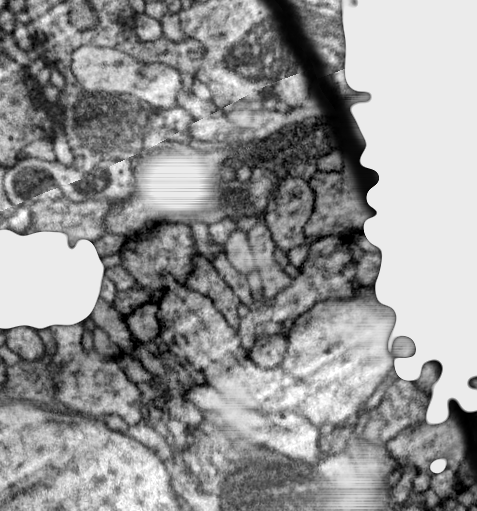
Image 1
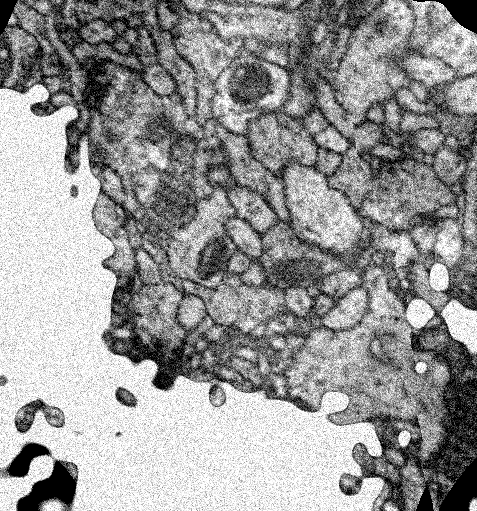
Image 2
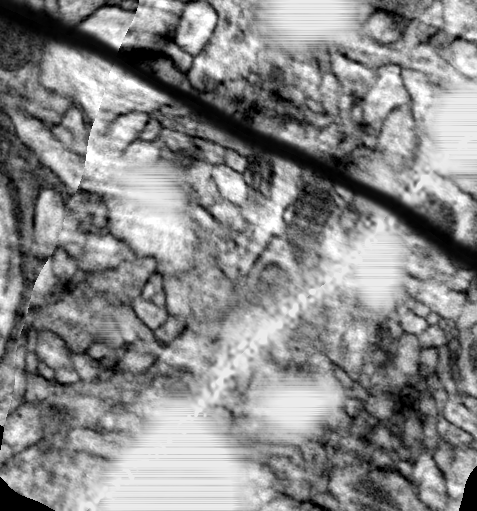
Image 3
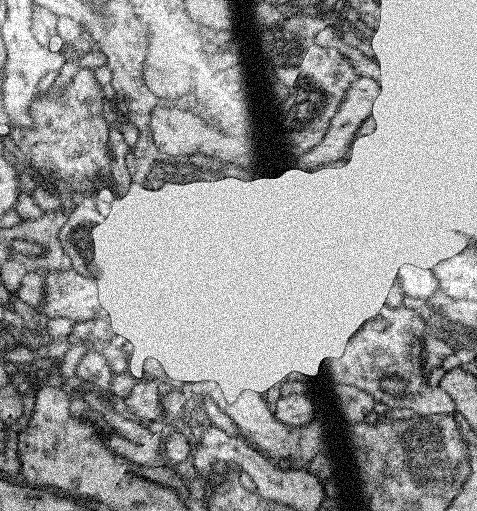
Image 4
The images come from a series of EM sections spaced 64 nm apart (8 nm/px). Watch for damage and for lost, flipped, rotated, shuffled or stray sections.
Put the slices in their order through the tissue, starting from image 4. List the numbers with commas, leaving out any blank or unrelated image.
4, 1, 3, 2

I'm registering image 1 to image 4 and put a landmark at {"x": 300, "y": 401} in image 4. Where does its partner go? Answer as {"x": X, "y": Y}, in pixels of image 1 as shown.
{"x": 279, "y": 341}

